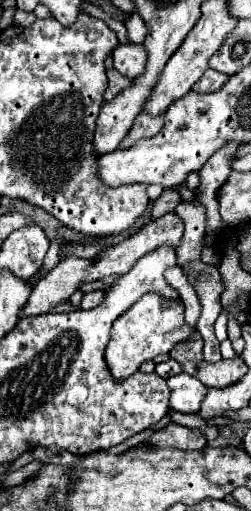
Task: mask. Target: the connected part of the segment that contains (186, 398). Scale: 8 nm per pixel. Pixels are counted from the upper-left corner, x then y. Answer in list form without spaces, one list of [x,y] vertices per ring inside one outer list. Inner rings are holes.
[[[180,373],[168,379],[170,405],[180,413],[198,413],[208,389],[188,373]]]

